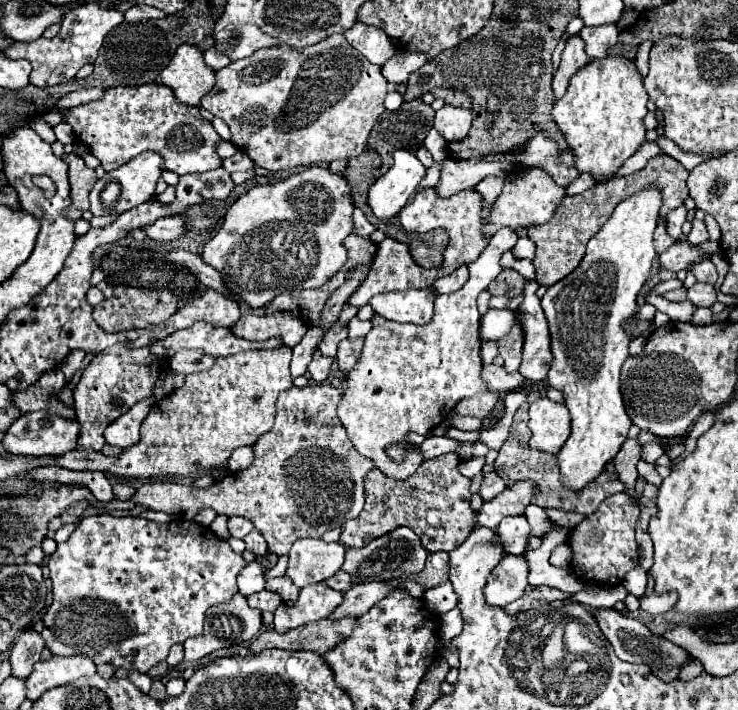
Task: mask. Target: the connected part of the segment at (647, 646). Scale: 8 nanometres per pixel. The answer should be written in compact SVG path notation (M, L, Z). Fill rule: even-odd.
M600 607L600 609L594 609L594 611L596 611L596 615L594 615L596 623L600 625L602 633L606 635L606 639L610 641L610 645L614 647L616 655L618 655L622 661L628 661L628 663L650 663L650 665L654 665L654 667L658 667L658 663L660 663L662 667L674 667L674 665L682 667L682 665L688 663L690 655L688 655L682 647L678 647L678 645L666 641L664 637L652 635L652 633L646 629L646 625L640 623L638 619L626 617L626 615L622 615L620 611L608 609L608 607Z

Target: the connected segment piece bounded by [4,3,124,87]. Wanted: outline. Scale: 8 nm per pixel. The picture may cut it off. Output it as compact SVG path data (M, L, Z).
M82 3L82 5L66 11L64 19L62 19L62 27L56 37L52 37L52 39L40 37L30 43L16 43L14 47L6 49L4 54L10 59L28 59L32 63L31 84L37 87L60 85L60 83L74 79L80 67L96 61L98 49L102 47L104 37L108 35L110 29L114 29L118 23L122 23L122 19L124 19L124 13L120 13L120 11L100 9L96 3Z

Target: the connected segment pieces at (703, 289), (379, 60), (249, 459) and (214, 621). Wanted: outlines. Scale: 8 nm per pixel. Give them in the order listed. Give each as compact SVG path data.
M696 283L688 291L688 301L696 307L712 307L716 303L716 289L708 283Z
M358 23L350 31L346 31L344 37L354 49L358 49L362 55L366 55L366 59L370 59L376 65L384 65L396 51L390 37L374 25Z
M240 447L228 459L228 469L236 473L242 469L248 469L252 463L254 463L254 447Z
M236 593L228 603L214 605L214 607L210 607L206 611L202 635L196 635L196 637L184 641L184 651L186 651L184 661L192 663L192 661L202 659L204 655L212 653L216 649L232 647L232 645L242 645L242 643L254 639L260 629L262 629L262 615L258 613L258 609L250 609L250 605L246 603L246 597L242 593Z

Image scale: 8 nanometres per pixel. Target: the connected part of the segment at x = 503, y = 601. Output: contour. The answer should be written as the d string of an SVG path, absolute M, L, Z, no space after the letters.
M504 555L502 561L490 571L484 585L484 599L490 605L504 607L514 599L522 597L526 591L526 573L530 565L526 565L524 555Z

